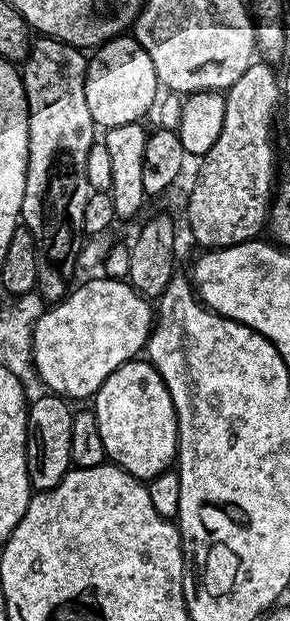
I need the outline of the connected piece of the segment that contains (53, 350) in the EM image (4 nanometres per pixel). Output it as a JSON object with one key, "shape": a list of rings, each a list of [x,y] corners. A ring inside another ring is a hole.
{"shape":[[[99,277],[67,292],[59,303],[51,304],[33,326],[32,366],[39,382],[49,392],[63,395],[69,401],[91,400],[96,390],[124,363],[133,362],[145,350],[152,333],[154,307],[149,300],[123,279]]]}

